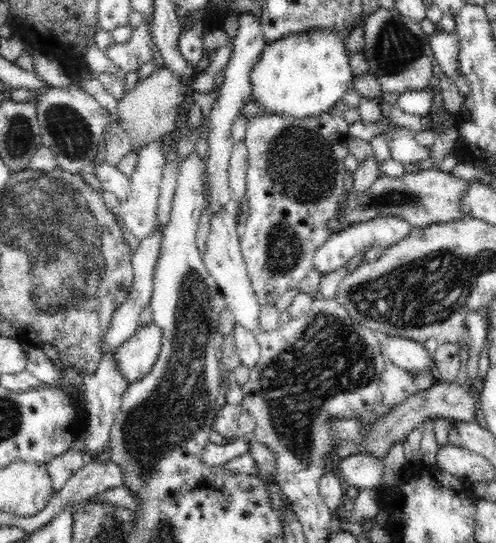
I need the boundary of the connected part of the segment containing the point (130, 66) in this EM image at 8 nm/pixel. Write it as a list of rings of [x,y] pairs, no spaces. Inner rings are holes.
[[[146,17],[139,27],[135,27],[132,38],[127,43],[116,43],[106,49],[105,54],[122,71],[136,72],[138,69],[152,61],[152,45],[154,37],[151,35],[151,17]]]

